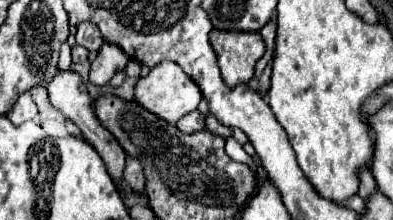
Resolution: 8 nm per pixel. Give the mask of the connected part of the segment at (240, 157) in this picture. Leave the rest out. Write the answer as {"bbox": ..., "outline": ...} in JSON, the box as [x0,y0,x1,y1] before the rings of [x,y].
{"bbox":[226,136,257,175],"outline":[[[232,136],[226,138],[226,154],[236,160],[236,162],[246,162],[249,168],[252,170],[253,175],[257,175],[257,165],[253,157],[249,156],[242,150],[242,144],[238,144]]]}

